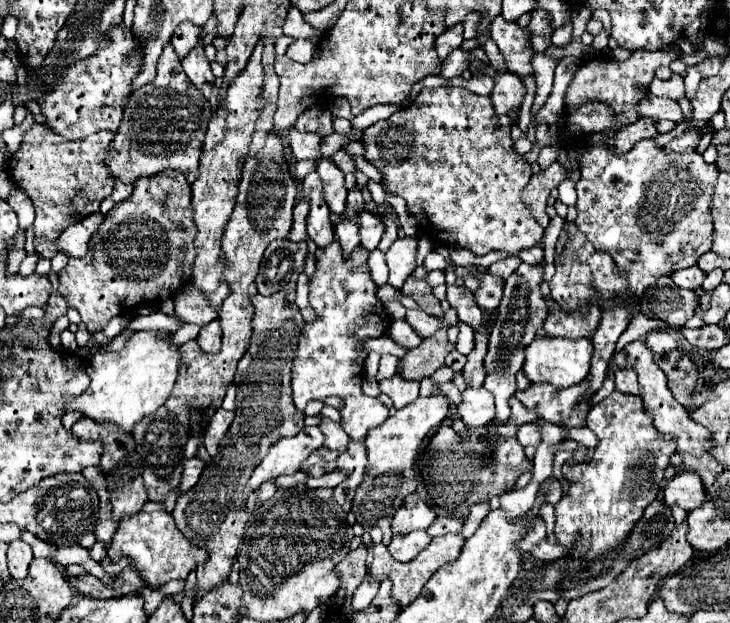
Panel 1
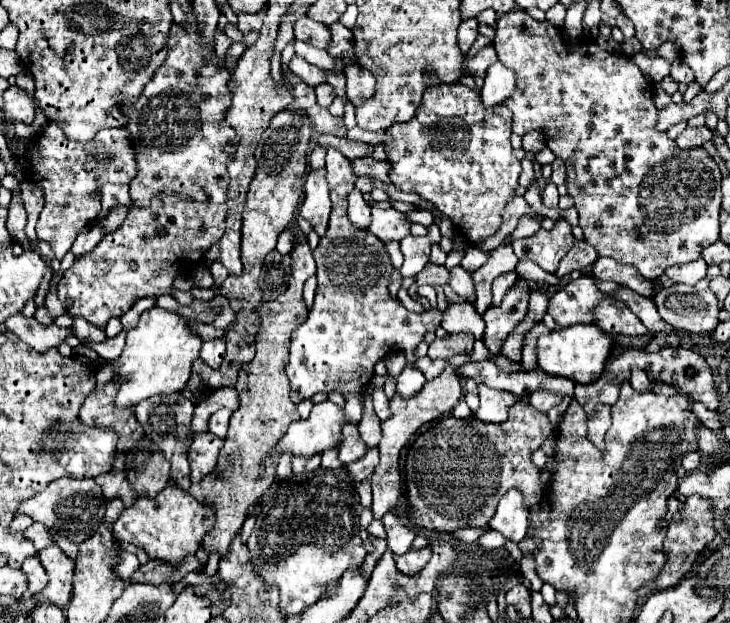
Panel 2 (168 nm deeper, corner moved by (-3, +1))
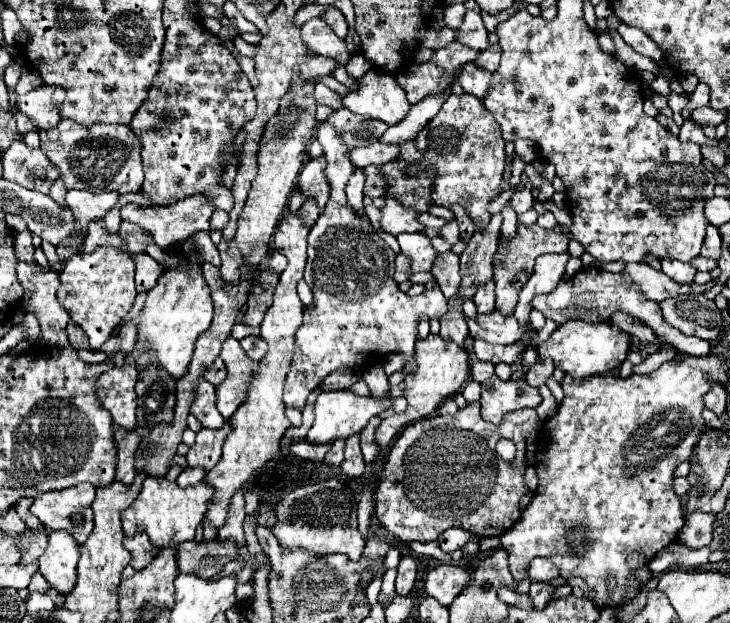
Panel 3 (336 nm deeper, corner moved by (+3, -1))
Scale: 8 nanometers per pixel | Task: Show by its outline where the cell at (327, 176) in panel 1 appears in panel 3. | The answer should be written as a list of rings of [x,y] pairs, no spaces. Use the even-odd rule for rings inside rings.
[[[330,123],[318,125],[316,139],[324,147],[324,157],[328,161],[326,177],[332,185],[332,193],[324,213],[308,235],[304,281],[314,293],[314,303],[304,309],[304,323],[296,331],[296,351],[284,385],[286,407],[300,411],[308,395],[336,369],[354,367],[364,371],[382,361],[388,353],[402,353],[406,357],[404,369],[412,371],[418,317],[442,317],[448,311],[448,301],[438,286],[418,297],[408,297],[400,291],[394,281],[396,253],[374,231],[370,221],[356,215],[346,201],[344,187],[354,169],[348,147]]]

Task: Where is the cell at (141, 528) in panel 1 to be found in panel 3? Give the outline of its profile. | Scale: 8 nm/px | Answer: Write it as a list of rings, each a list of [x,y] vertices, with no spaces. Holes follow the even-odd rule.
[[[146,477],[136,501],[122,511],[124,533],[132,537],[132,533],[136,533],[138,529],[144,529],[156,547],[168,547],[168,545],[176,547],[184,541],[190,541],[194,539],[194,531],[200,525],[212,495],[214,495],[212,485],[204,481],[182,489],[178,487],[176,481],[168,481],[166,477]]]

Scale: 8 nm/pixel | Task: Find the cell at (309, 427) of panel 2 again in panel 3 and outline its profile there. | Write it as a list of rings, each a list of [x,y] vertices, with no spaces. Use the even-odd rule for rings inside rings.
[[[324,391],[316,401],[316,409],[314,409],[316,419],[314,419],[312,429],[308,431],[306,441],[310,441],[310,443],[328,443],[328,441],[334,441],[334,439],[340,439],[340,437],[348,439],[354,433],[358,433],[360,429],[364,429],[366,423],[374,415],[378,415],[380,411],[384,411],[388,407],[392,407],[390,397],[372,397],[372,395],[360,397],[360,395],[354,395],[350,391],[330,391],[330,393]]]

